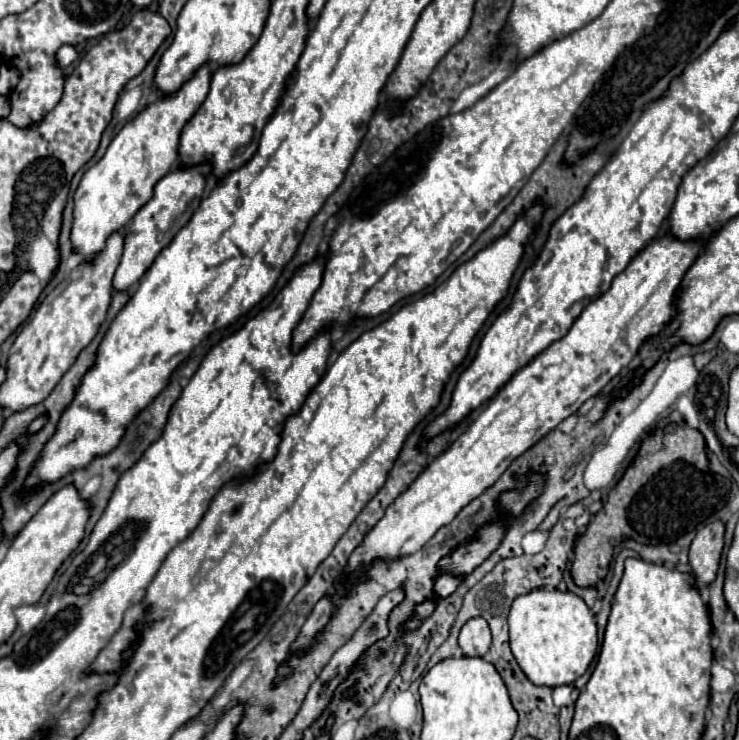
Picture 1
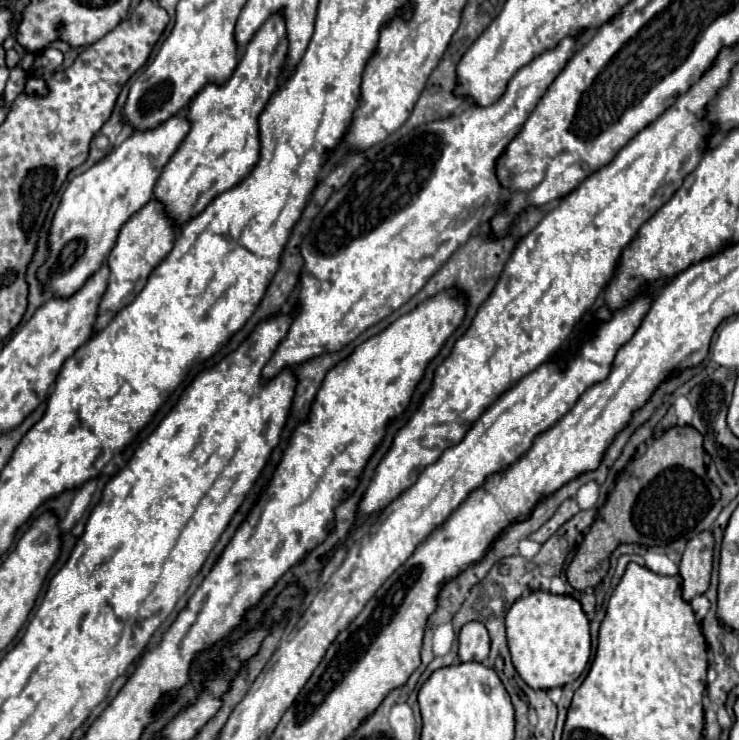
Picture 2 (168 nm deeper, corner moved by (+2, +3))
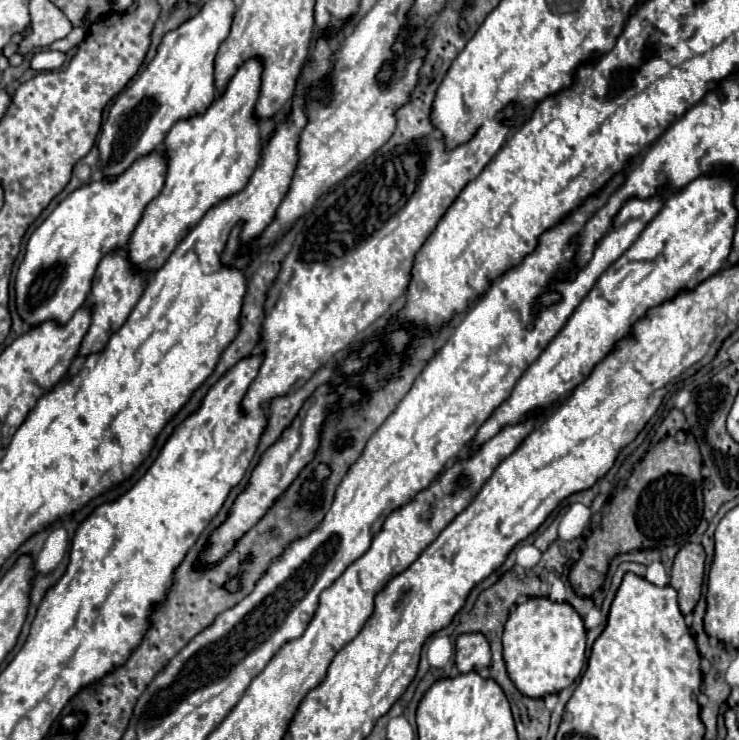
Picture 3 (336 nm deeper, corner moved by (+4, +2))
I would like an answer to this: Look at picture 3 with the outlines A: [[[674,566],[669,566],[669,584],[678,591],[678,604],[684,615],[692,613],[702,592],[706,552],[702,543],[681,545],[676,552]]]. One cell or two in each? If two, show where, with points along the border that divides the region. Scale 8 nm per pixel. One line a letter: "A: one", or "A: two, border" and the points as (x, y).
A: one

